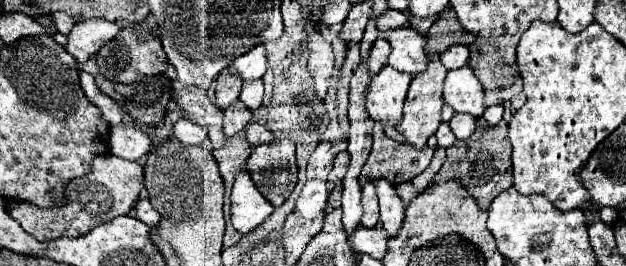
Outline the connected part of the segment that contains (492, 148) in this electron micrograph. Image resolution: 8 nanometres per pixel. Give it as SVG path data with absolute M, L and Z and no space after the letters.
M501 121L495 127L479 125L467 141L457 141L447 149L445 163L435 175L433 183L459 179L475 199L495 199L513 185L511 177L511 143L507 139L507 123Z

